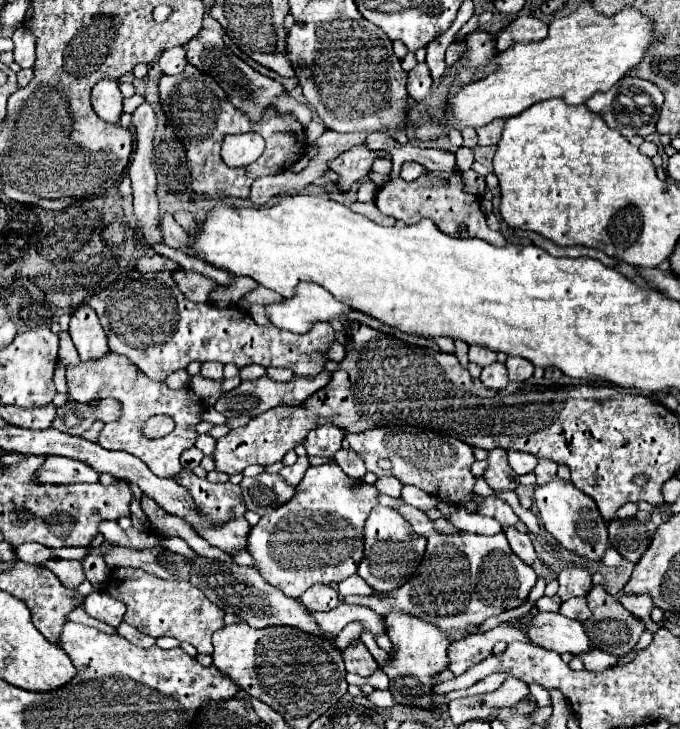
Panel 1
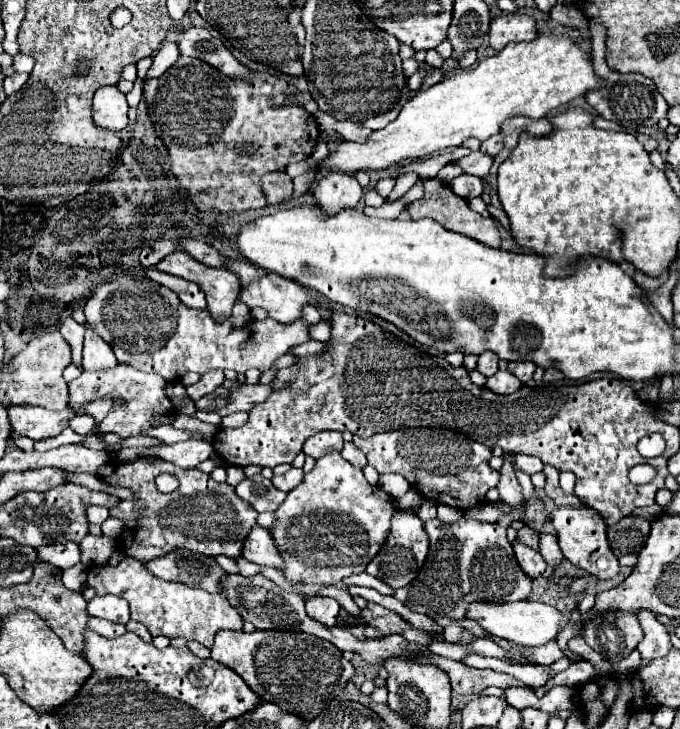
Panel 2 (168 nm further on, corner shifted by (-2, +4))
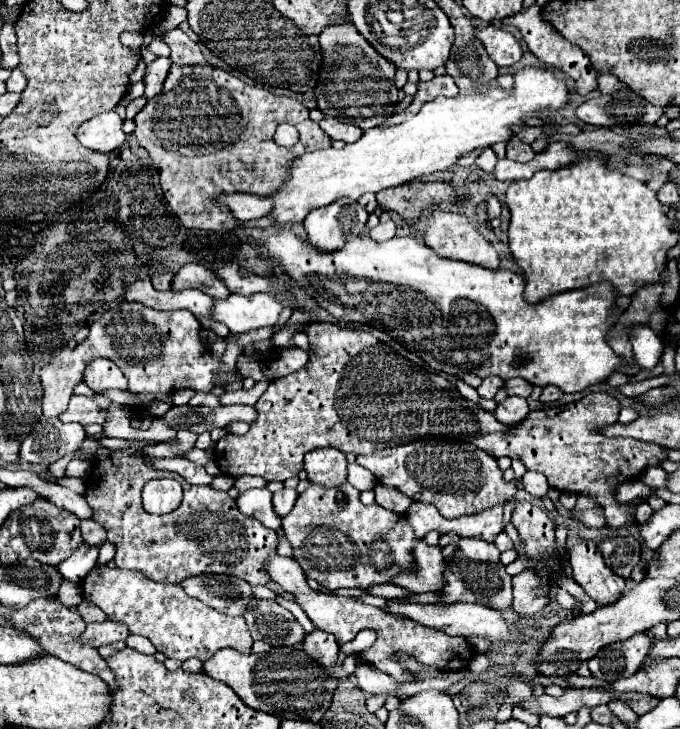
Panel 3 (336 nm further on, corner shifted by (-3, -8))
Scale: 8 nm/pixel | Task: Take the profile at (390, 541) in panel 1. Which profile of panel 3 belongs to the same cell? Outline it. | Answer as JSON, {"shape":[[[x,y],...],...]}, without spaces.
{"shape":[[[418,540],[416,548],[414,548],[414,556],[416,556],[416,564],[418,570],[408,574],[398,574],[392,584],[402,586],[410,592],[432,592],[432,590],[440,590],[446,584],[444,578],[444,570],[446,570],[446,562],[442,556],[442,548],[440,546],[428,546],[424,540]]]}

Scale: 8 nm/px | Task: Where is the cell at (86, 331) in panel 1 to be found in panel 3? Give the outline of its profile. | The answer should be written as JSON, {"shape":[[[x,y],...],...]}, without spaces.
{"shape":[[[102,358],[92,360],[86,366],[84,384],[98,394],[112,390],[112,388],[118,388],[118,390],[128,388],[128,380],[122,376],[122,370],[112,360],[102,360]]]}

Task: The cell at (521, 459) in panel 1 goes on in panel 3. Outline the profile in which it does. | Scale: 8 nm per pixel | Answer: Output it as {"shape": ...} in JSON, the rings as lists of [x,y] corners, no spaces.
{"shape":[[[530,470],[522,476],[522,484],[524,484],[526,492],[536,496],[536,498],[544,498],[548,494],[548,488],[550,488],[546,482],[546,476],[542,476],[538,472],[530,472]]]}

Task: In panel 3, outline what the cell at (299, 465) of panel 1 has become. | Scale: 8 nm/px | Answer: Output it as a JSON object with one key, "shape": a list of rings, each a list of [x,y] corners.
{"shape":[[[278,490],[274,496],[272,496],[272,506],[274,506],[274,514],[284,518],[296,504],[296,498],[298,498],[298,492],[296,490]]]}

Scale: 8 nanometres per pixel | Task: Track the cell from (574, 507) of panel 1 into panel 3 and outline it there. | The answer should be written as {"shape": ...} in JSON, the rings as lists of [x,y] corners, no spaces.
{"shape":[[[584,540],[570,550],[570,564],[574,580],[598,606],[608,606],[622,598],[626,580],[604,564],[602,554],[598,554],[598,546],[592,540]]]}

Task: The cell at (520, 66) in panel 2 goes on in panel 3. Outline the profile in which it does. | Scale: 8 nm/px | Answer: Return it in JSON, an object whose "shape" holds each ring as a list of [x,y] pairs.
{"shape":[[[520,68],[514,76],[514,90],[502,90],[498,86],[490,86],[486,92],[482,94],[458,94],[454,98],[446,98],[446,96],[438,96],[432,102],[424,104],[422,110],[400,122],[394,126],[384,126],[378,124],[376,128],[370,128],[362,134],[362,138],[358,142],[346,144],[344,148],[322,148],[322,150],[312,150],[312,152],[304,152],[298,158],[294,158],[292,168],[290,168],[290,180],[286,180],[274,194],[274,206],[270,210],[270,216],[274,220],[274,226],[282,226],[282,224],[296,224],[296,222],[304,222],[304,218],[308,216],[310,210],[328,206],[332,202],[336,202],[338,198],[352,198],[358,200],[362,194],[366,192],[380,192],[384,188],[394,188],[394,186],[402,186],[410,180],[428,176],[432,172],[438,170],[446,170],[452,164],[456,164],[456,160],[462,154],[472,152],[474,148],[480,146],[492,146],[496,142],[506,142],[512,134],[510,134],[510,126],[524,126],[522,116],[538,116],[540,110],[560,110],[564,104],[568,102],[568,90],[564,86],[564,82],[560,78],[554,76],[552,70],[544,70],[544,68]]]}

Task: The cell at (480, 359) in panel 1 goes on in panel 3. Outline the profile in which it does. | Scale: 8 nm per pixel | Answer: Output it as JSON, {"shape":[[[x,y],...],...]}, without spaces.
{"shape":[[[488,376],[488,378],[484,378],[484,382],[480,384],[480,388],[478,388],[478,394],[480,394],[480,398],[486,398],[486,400],[490,400],[490,398],[494,398],[496,396],[496,392],[498,392],[498,388],[502,388],[502,378],[498,378],[498,376]]]}

